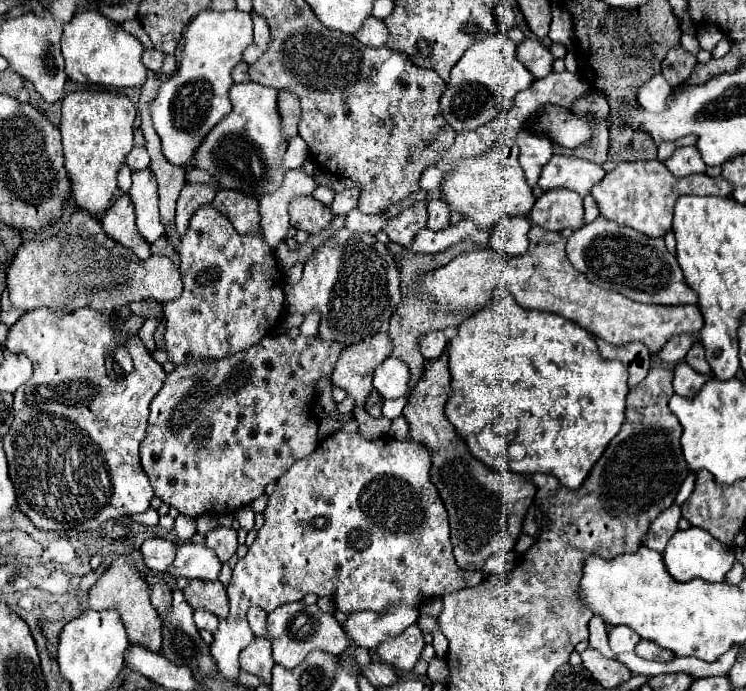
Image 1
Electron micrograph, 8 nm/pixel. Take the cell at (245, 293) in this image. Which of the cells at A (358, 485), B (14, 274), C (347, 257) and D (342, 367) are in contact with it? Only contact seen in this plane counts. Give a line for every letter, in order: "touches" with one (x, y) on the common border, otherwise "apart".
A: apart
B: touches (181, 284)
C: touches (283, 299)
D: apart

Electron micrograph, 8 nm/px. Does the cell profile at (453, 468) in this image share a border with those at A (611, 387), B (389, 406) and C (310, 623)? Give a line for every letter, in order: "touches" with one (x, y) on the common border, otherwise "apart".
A: touches (462, 436)
B: touches (404, 405)
C: apart

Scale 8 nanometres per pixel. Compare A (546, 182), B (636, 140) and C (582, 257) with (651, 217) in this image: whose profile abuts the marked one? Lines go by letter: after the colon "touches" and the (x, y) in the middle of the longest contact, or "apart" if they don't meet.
A: touches (598, 182)
B: touches (629, 161)
C: touches (630, 227)

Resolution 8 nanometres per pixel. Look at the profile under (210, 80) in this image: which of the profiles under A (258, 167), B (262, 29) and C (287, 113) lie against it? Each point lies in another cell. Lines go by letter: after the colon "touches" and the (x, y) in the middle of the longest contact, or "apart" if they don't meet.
A: touches (217, 123)
B: touches (253, 35)
C: apart

